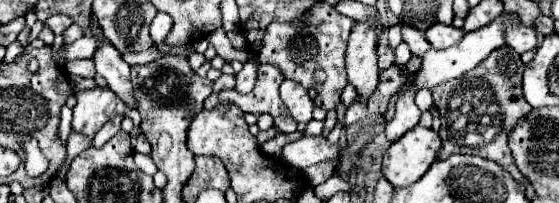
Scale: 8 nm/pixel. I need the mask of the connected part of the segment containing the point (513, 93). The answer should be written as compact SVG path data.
M503 46L503 48L493 50L473 72L467 72L465 76L439 84L437 88L431 90L433 102L441 116L441 130L439 130L441 148L437 152L437 158L447 158L453 152L463 152L463 128L501 128L501 132L489 144L485 144L481 148L467 146L465 152L479 154L483 158L499 162L521 186L527 184L523 174L513 164L513 156L507 146L509 128L513 128L513 124L519 118L523 118L525 114L531 112L531 106L527 104L527 100L523 98L523 92L521 92L523 70L525 70L525 64L521 62L521 56L513 48Z

